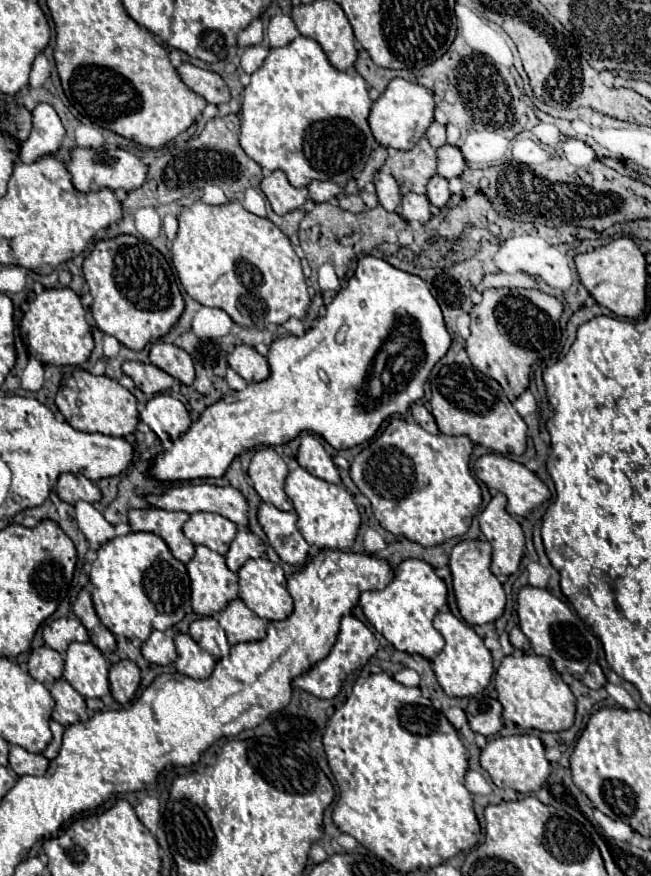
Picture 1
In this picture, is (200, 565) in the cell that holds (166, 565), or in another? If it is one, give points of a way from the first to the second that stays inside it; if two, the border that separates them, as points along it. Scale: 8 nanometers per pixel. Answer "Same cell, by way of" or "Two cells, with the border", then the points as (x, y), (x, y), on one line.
Two cells, with the border (186, 564), (191, 583), (190, 589), (192, 612)

